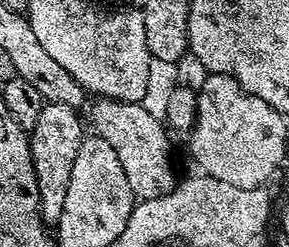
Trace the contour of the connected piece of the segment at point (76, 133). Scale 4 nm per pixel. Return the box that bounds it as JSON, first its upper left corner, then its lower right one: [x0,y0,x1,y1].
[32,102,84,224]

